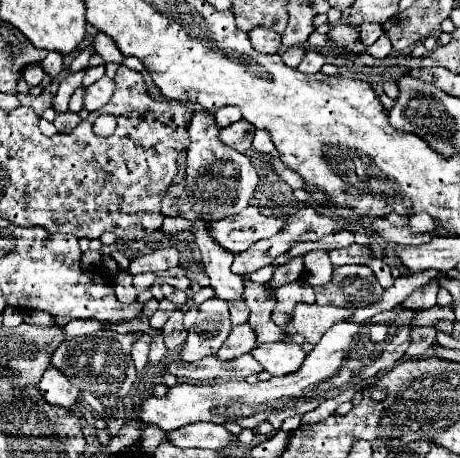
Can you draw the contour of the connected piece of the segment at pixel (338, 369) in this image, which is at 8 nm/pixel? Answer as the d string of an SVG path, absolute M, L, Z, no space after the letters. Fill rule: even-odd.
M406 310L404 314L386 312L378 314L386 316L388 332L386 340L374 342L366 330L364 324L354 322L338 322L332 326L320 342L314 346L312 352L306 354L302 366L296 372L284 374L284 376L272 376L266 382L248 384L246 380L228 380L220 384L176 384L168 390L164 398L148 396L142 400L138 412L144 424L156 424L162 430L170 432L180 426L192 424L192 422L236 422L244 428L256 428L260 422L268 420L276 430L280 430L280 424L284 418L294 414L306 414L314 410L320 402L334 398L342 394L346 388L362 386L386 368L394 368L396 362L404 356L404 350L408 348L408 334L410 334L410 320L414 316L412 310ZM288 400L296 400L294 406L288 406Z

